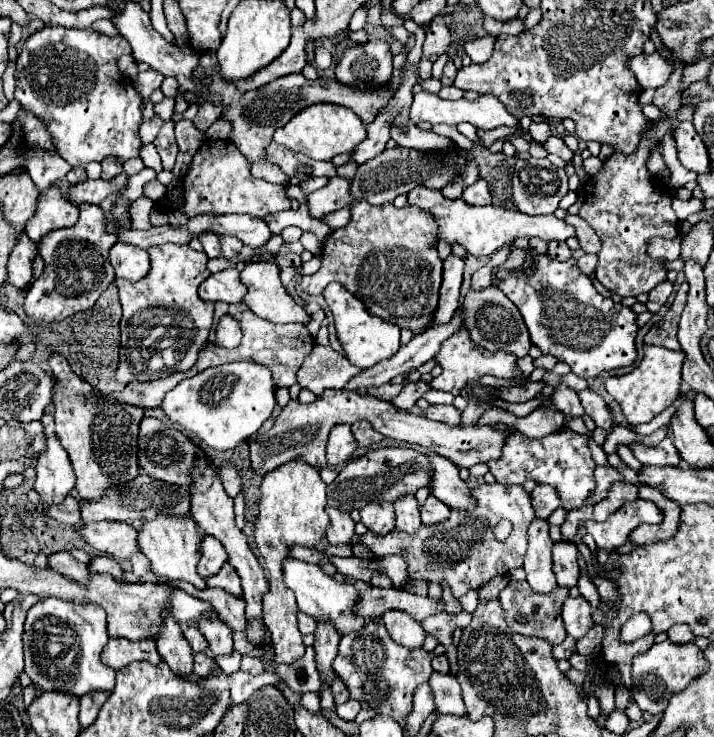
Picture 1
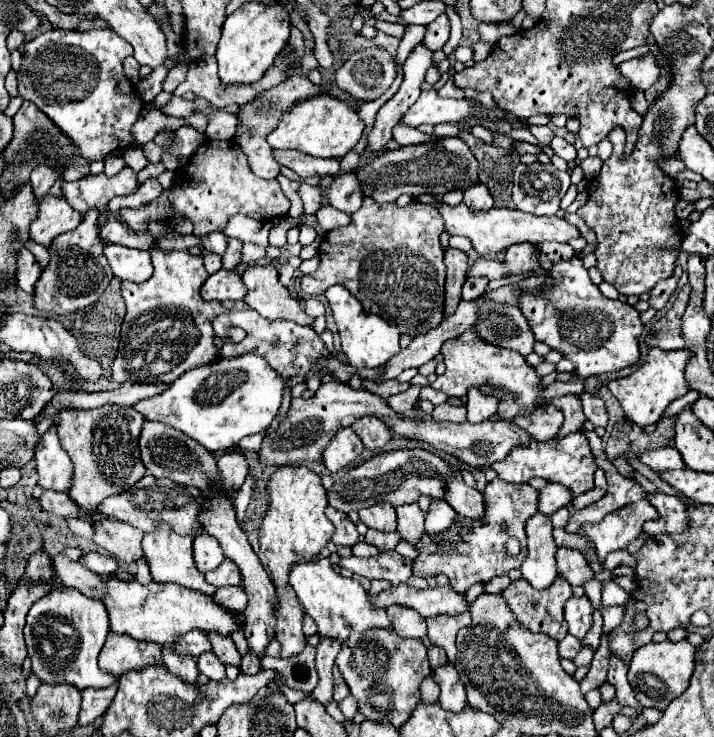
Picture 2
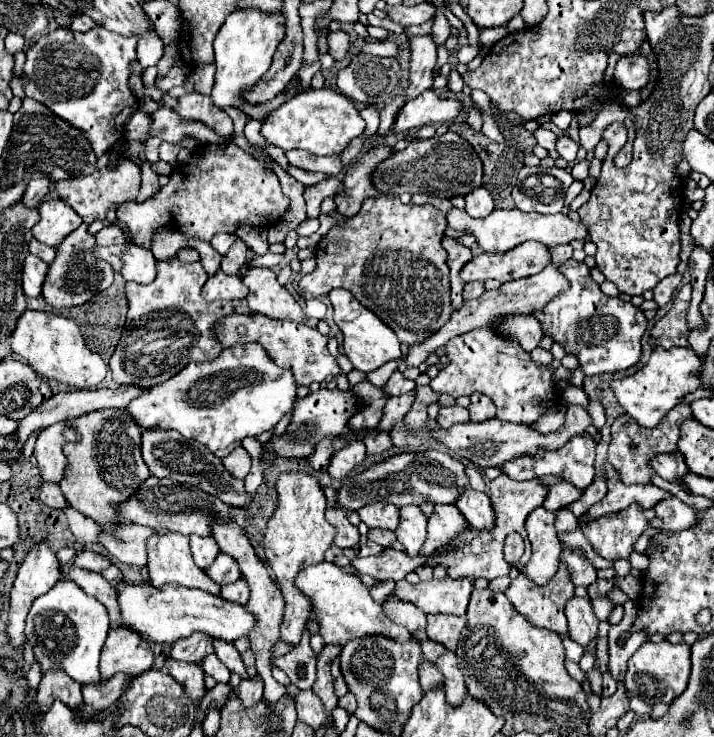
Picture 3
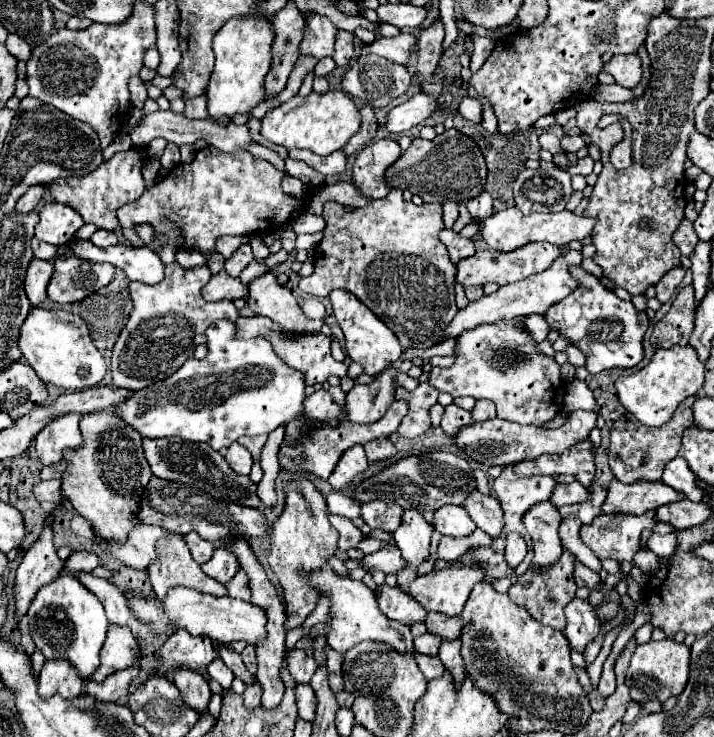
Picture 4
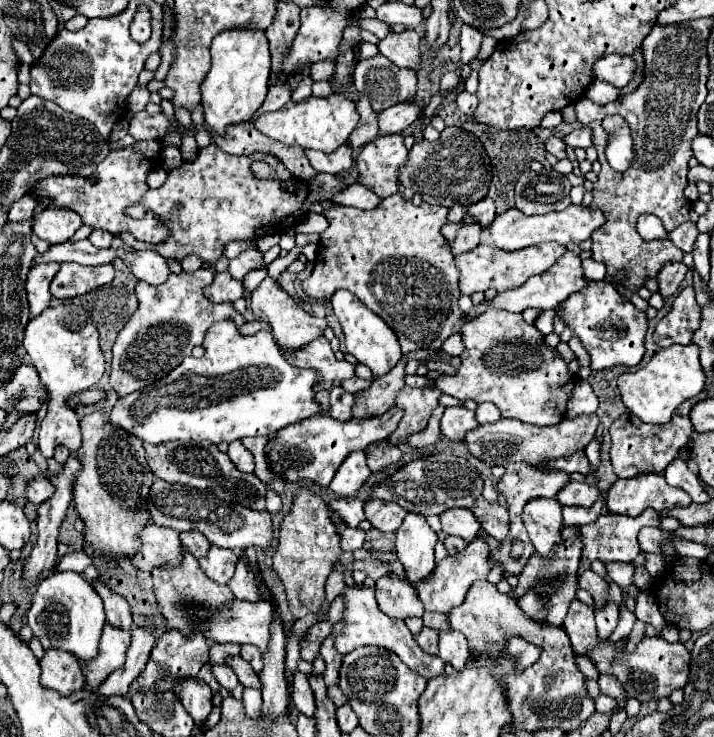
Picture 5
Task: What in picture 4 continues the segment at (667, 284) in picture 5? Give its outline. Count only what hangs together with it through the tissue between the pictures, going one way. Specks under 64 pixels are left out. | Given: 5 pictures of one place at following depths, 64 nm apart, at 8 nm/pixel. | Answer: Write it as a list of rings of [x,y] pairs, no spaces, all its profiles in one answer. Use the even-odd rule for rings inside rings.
[[[672,268],[662,280],[660,280],[660,284],[656,284],[656,298],[660,300],[660,304],[664,304],[664,302],[668,302],[670,298],[672,298],[672,294],[674,294],[674,290],[678,288],[678,284],[682,282],[682,278],[684,278],[684,268]]]

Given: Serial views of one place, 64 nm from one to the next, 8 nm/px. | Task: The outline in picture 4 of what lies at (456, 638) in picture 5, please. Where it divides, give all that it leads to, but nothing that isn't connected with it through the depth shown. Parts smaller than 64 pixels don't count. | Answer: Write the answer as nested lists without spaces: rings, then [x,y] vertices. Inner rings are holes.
[[[460,638],[458,640],[444,640],[440,646],[438,658],[442,660],[444,668],[452,674],[456,688],[460,688],[460,684],[466,678],[464,668],[462,668],[462,656],[460,656]]]

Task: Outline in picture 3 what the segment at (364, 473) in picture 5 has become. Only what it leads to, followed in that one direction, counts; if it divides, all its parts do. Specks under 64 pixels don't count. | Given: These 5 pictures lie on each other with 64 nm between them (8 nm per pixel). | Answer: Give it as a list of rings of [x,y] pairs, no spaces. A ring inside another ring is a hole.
[[[352,440],[352,444],[346,444],[344,448],[340,448],[340,452],[336,452],[336,456],[332,456],[330,464],[328,464],[328,474],[332,476],[334,482],[342,480],[344,476],[348,476],[348,472],[358,466],[366,456],[366,448],[362,440]]]

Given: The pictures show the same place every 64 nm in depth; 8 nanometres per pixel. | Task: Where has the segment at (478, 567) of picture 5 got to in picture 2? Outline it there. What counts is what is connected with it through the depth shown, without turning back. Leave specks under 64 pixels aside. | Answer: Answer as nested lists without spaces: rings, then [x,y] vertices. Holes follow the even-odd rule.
[[[402,584],[396,588],[392,586],[390,590],[384,590],[376,596],[368,596],[368,600],[374,608],[388,608],[392,604],[406,606],[416,610],[422,618],[436,616],[436,614],[462,614],[468,610],[464,602],[464,594],[452,592],[452,586],[414,590]]]

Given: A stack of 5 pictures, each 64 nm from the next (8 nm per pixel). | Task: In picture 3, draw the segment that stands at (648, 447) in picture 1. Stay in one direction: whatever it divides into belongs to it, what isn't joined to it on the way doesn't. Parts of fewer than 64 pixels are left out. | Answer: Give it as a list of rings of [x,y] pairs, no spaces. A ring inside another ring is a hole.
[[[680,452],[660,454],[652,458],[652,468],[656,474],[660,474],[668,482],[680,484],[680,478],[688,474],[688,466],[684,462],[684,456]]]

